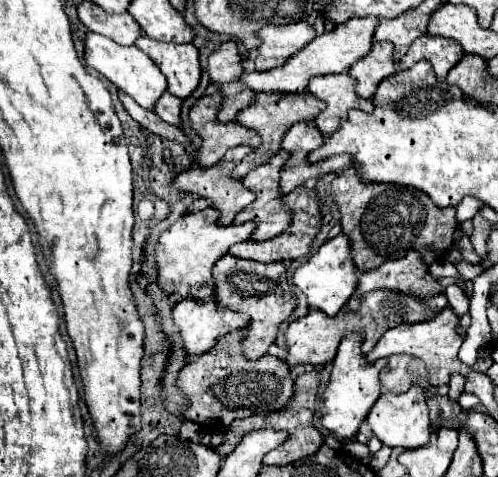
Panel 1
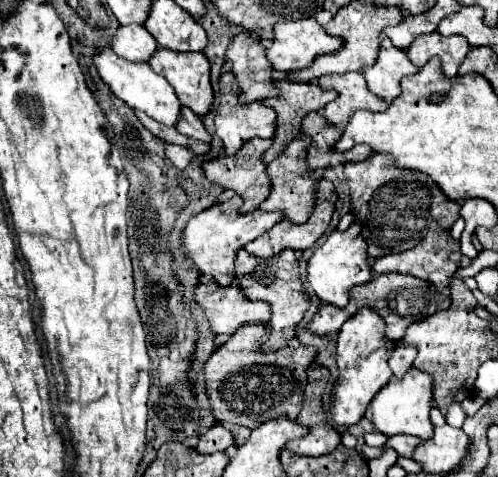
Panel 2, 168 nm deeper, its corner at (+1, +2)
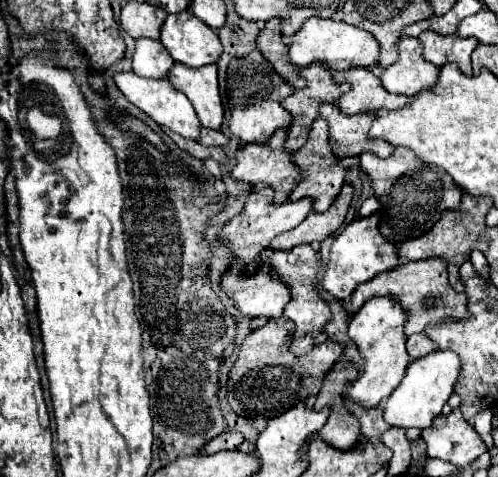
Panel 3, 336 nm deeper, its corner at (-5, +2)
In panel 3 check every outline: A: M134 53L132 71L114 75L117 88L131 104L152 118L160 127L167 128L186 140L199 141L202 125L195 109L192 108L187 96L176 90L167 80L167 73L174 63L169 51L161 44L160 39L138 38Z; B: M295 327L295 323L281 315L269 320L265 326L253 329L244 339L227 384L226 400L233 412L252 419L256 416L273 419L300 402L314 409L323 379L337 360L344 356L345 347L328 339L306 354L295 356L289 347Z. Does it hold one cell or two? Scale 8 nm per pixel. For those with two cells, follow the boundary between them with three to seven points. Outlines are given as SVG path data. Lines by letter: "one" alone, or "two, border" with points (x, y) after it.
A: two, border (131, 71), (143, 77), (166, 77)
B: one

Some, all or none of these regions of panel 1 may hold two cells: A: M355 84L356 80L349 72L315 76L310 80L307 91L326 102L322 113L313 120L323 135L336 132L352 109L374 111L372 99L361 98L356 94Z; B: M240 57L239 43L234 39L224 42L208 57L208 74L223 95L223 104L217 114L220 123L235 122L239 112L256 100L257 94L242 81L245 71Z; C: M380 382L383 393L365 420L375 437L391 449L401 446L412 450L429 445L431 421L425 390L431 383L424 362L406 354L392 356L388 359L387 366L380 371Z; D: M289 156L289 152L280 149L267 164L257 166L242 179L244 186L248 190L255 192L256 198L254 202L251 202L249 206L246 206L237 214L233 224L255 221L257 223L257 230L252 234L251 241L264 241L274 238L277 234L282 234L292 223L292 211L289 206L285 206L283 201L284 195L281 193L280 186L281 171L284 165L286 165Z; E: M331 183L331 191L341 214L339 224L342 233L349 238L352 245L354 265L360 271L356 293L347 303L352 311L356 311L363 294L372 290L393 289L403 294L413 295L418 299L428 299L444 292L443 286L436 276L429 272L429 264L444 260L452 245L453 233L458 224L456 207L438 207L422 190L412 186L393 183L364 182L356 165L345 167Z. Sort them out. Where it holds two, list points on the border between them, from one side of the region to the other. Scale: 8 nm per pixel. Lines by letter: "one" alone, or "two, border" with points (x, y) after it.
A: one
B: one
C: two, border (425, 389), (413, 384), (400, 393), (389, 390), (383, 391)
D: one
E: two, border (428, 264), (415, 249), (410, 249), (401, 257), (386, 260), (376, 268), (360, 272)

